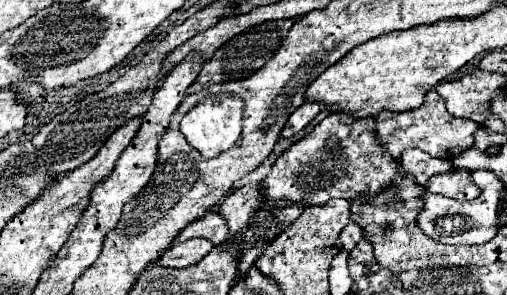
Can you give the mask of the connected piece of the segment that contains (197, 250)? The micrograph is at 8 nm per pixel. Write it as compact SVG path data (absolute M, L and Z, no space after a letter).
M193 238L181 244L171 246L159 260L159 266L165 268L185 268L191 264L197 264L203 256L207 256L213 250L213 244L205 238Z

